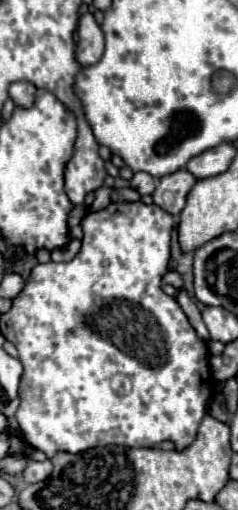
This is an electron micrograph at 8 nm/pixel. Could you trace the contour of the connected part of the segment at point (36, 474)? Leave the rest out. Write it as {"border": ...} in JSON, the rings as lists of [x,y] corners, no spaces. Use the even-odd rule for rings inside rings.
{"border":[[[46,459],[46,461],[30,461],[22,473],[24,481],[26,483],[38,483],[38,481],[44,481],[48,475],[52,473],[52,463]]]}

